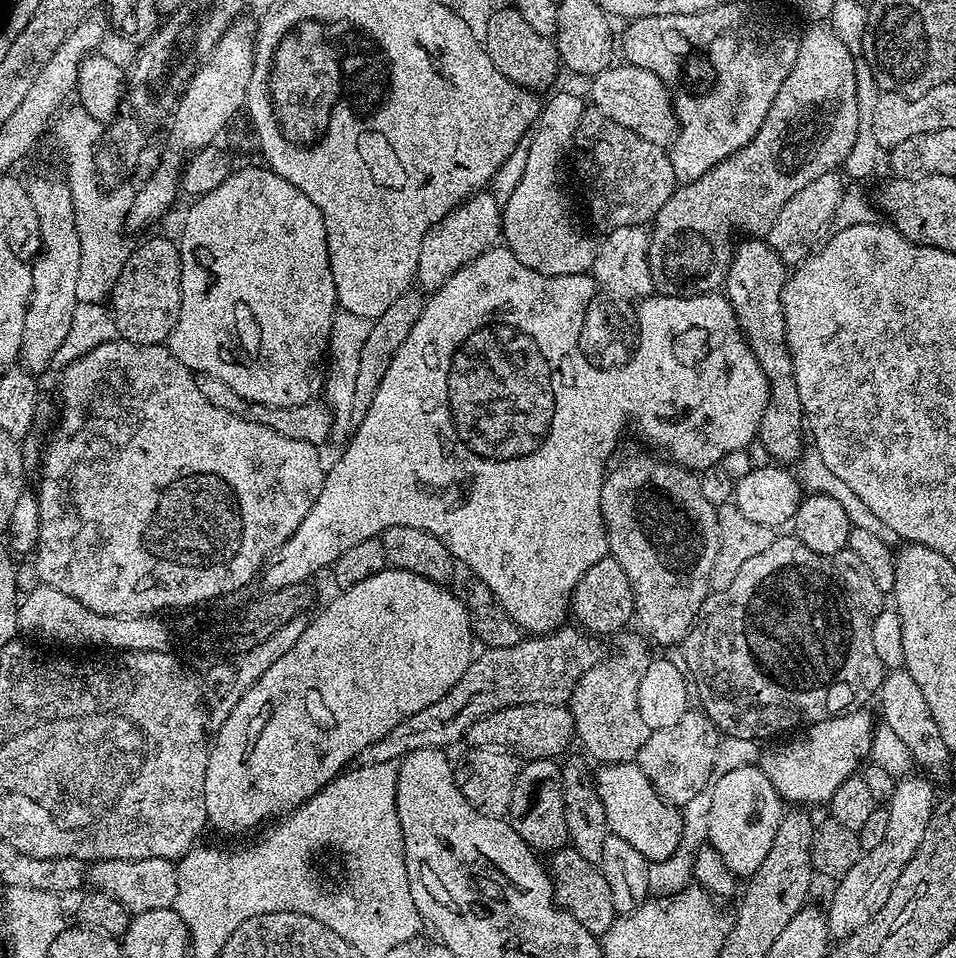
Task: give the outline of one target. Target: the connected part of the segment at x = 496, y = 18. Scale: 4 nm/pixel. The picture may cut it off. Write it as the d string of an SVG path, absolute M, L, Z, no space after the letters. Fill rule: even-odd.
M515 6L497 7L493 11L490 26L486 30L486 38L482 43L490 54L490 62L494 62L502 76L510 78L510 82L514 82L517 88L551 89L556 75L562 72L560 55L555 43L549 37L538 34L538 30L534 30L534 26L530 26L530 22L522 18L522 14Z

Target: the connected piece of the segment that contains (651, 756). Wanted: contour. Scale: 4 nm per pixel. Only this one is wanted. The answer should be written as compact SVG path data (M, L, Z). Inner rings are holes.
M702 710L685 712L672 728L649 731L638 753L638 763L646 778L656 787L657 794L675 806L682 806L702 789L709 787L722 733Z

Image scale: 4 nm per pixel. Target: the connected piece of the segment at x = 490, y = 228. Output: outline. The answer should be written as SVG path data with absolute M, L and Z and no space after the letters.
M485 190L468 197L464 203L457 205L436 223L426 234L422 250L418 254L418 270L415 283L425 293L433 294L459 271L464 264L478 258L486 250L497 247L502 236L504 217L502 204Z

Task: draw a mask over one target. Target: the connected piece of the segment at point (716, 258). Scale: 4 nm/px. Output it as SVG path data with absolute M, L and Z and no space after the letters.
M812 26L809 28L812 29L808 33L803 33L800 36L798 58L794 58L794 66L790 66L790 74L786 74L786 82L782 82L782 87L778 89L778 98L774 98L774 106L770 106L770 114L766 114L766 122L762 122L762 126L758 130L756 137L746 146L742 146L742 150L730 154L730 158L726 158L722 162L714 165L706 174L702 174L702 178L689 181L683 186L677 187L676 193L670 198L670 202L666 202L666 206L662 206L662 210L658 210L655 220L651 221L650 235L648 237L648 261L650 262L652 286L659 295L706 296L715 293L723 285L726 274L728 273L728 267L732 261L734 251L732 232L744 232L740 234L748 238L767 237L770 226L774 226L774 222L778 219L778 214L781 212L782 206L786 206L786 202L790 202L790 198L794 198L794 194L798 194L798 190L802 190L802 186L810 186L810 182L814 182L814 178L822 178L822 174L837 171L843 165L846 154L850 154L851 148L854 147L854 142L858 138L857 57L852 56L846 50L846 46L842 46L842 38L838 38L838 34L834 34L831 27Z

